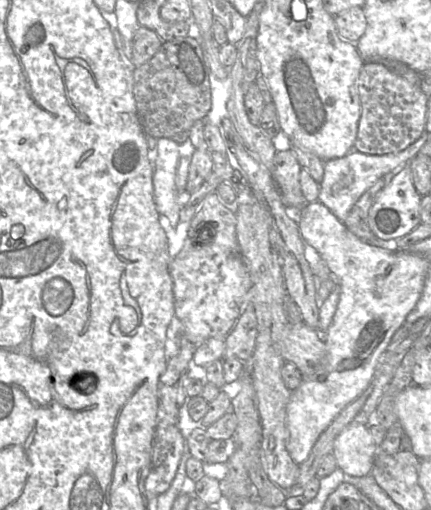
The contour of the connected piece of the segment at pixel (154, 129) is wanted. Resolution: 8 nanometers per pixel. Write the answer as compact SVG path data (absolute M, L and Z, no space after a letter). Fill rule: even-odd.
M188 35L163 42L149 61L135 67L133 77L133 92L138 118L145 135L153 136L156 139L169 138L182 144L188 140L194 123L198 120L206 120L211 108L209 68L205 62L201 45L195 37Z

